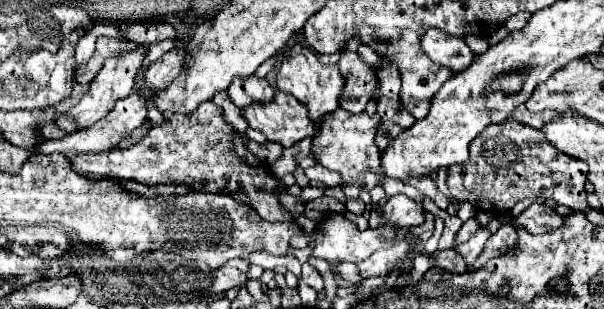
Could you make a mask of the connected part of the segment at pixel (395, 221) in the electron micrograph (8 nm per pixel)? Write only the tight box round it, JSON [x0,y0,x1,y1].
[369,194,425,238]

